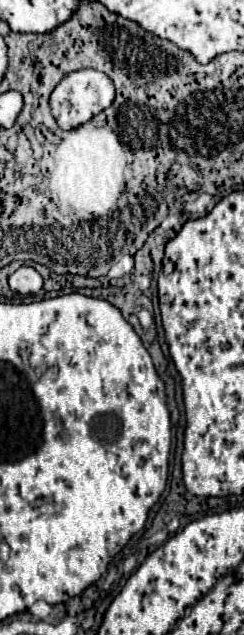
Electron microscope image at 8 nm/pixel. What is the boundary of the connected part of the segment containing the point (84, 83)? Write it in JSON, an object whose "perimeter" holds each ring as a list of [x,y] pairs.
{"perimeter":[[[88,68],[69,73],[54,87],[50,95],[50,111],[58,127],[64,131],[70,131],[90,121],[94,115],[98,115],[106,107],[110,107],[112,101],[114,101],[114,85],[110,83],[110,77]]]}

